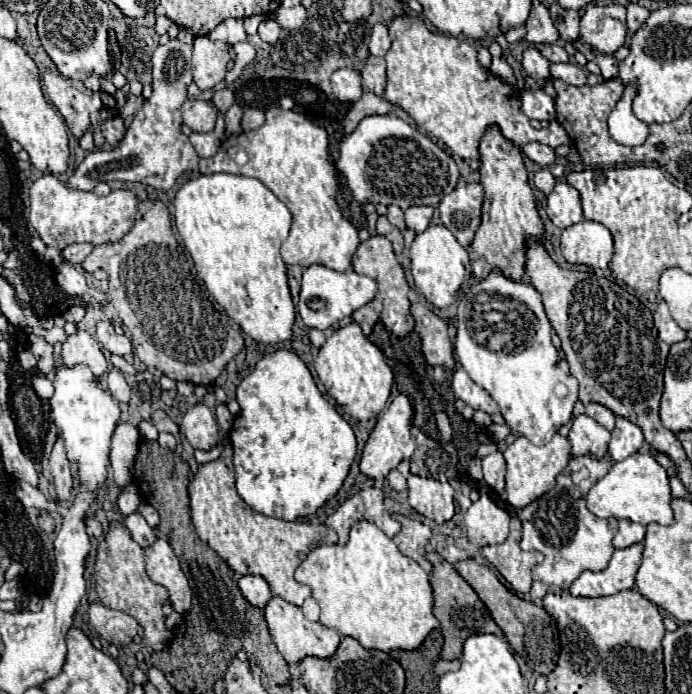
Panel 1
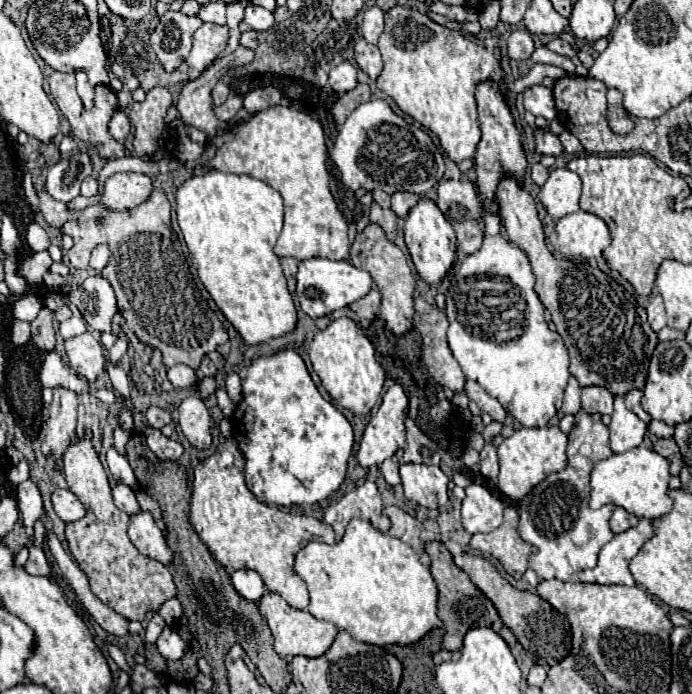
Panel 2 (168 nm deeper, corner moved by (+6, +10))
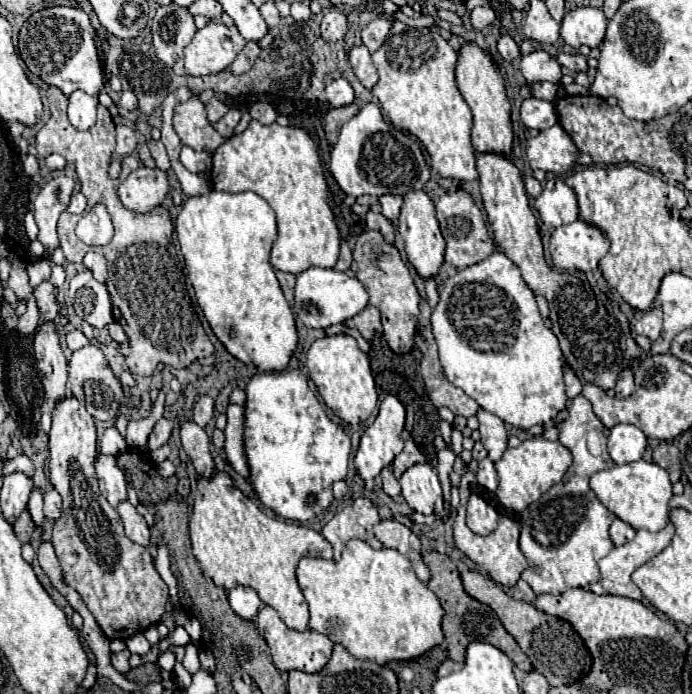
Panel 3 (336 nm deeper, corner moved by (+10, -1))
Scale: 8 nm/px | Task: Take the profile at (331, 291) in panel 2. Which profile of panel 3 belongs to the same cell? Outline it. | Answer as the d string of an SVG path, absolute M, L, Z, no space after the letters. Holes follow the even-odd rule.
M310 267L296 275L296 301L294 313L306 327L330 327L336 323L344 323L352 315L360 313L368 305L368 293L362 283L350 273L340 273L336 269L320 269Z

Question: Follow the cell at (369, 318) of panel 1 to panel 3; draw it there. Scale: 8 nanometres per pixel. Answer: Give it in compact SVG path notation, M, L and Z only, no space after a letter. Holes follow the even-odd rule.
M368 305L358 315L350 317L346 321L346 325L358 329L366 341L372 341L374 333L380 329L380 311L376 307L372 307L372 305Z

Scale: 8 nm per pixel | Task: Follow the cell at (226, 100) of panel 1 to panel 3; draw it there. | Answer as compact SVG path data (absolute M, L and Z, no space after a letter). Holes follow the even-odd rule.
M212 97L208 103L206 103L206 111L208 111L208 121L210 123L216 123L220 117L224 117L224 113L228 111L226 103L222 103L218 97Z

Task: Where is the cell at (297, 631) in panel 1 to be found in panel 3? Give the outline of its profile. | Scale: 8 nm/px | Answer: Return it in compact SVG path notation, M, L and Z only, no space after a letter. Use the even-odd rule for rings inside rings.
M262 605L254 623L258 623L258 631L262 633L262 637L266 639L270 651L272 651L272 661L274 665L280 669L280 671L292 671L292 669L300 669L300 671L306 671L306 673L316 673L320 671L330 655L332 655L332 647L334 643L330 641L330 637L318 633L318 631L296 631L296 629L290 629L284 625L284 621L280 619L278 611L268 607L268 605Z

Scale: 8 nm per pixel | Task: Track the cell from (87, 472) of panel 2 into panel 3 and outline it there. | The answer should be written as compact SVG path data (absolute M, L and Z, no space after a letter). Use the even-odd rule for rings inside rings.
M66 397L64 401L56 403L54 415L52 415L52 429L50 429L50 483L54 489L62 495L62 517L54 523L52 533L52 545L56 549L58 561L64 569L64 581L74 587L84 603L88 605L90 613L98 621L100 629L108 639L122 639L146 631L150 625L156 625L166 609L168 603L168 585L162 581L158 571L154 569L150 549L140 547L132 543L124 535L124 527L120 523L120 515L114 511L114 507L100 495L98 483L96 483L96 427L92 415L74 399Z

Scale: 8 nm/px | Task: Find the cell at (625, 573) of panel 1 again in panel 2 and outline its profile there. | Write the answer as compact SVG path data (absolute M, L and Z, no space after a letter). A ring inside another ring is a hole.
M642 518L636 528L630 528L622 534L616 534L600 550L600 558L590 578L596 584L624 584L634 586L636 580L628 570L628 562L638 554L642 544L654 536L652 520Z

